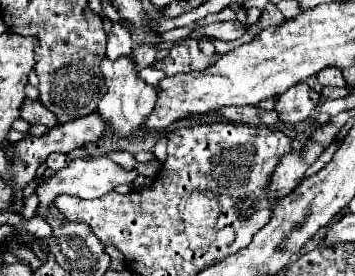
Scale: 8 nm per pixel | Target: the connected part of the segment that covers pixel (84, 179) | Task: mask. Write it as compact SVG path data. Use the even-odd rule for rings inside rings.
M101 156L101 158L91 158L91 160L73 160L69 166L65 166L63 170L59 170L53 178L45 180L39 184L37 188L37 196L39 196L39 210L45 210L45 202L55 200L55 196L59 194L71 194L71 196L79 196L79 198L99 198L107 192L111 192L115 186L119 184L131 184L137 178L135 170L123 170L119 164L115 164L113 160Z

